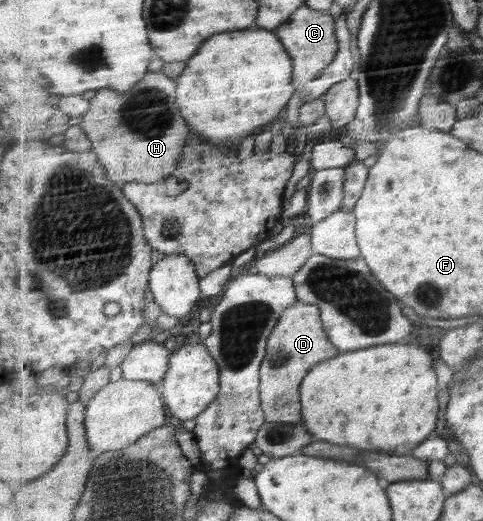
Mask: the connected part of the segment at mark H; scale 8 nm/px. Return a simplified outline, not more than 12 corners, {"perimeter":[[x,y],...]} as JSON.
{"perimeter":[[176,79],[98,91],[82,127],[123,186],[178,169]]}

